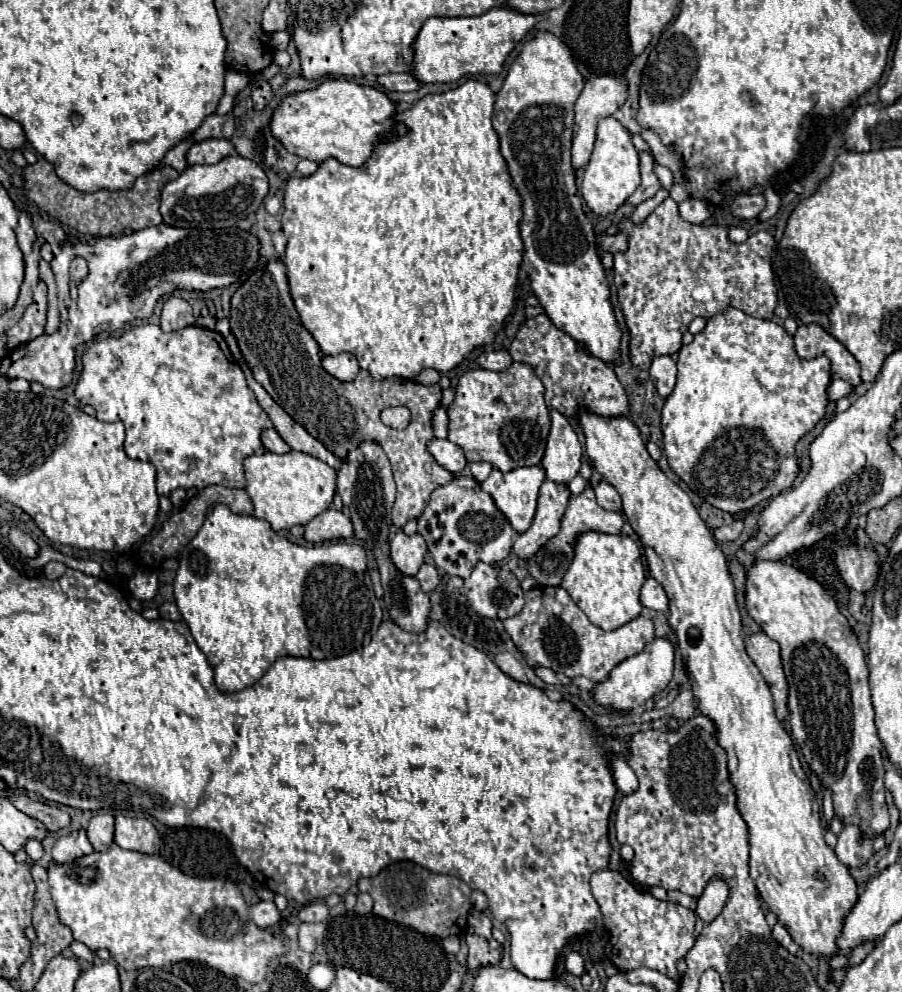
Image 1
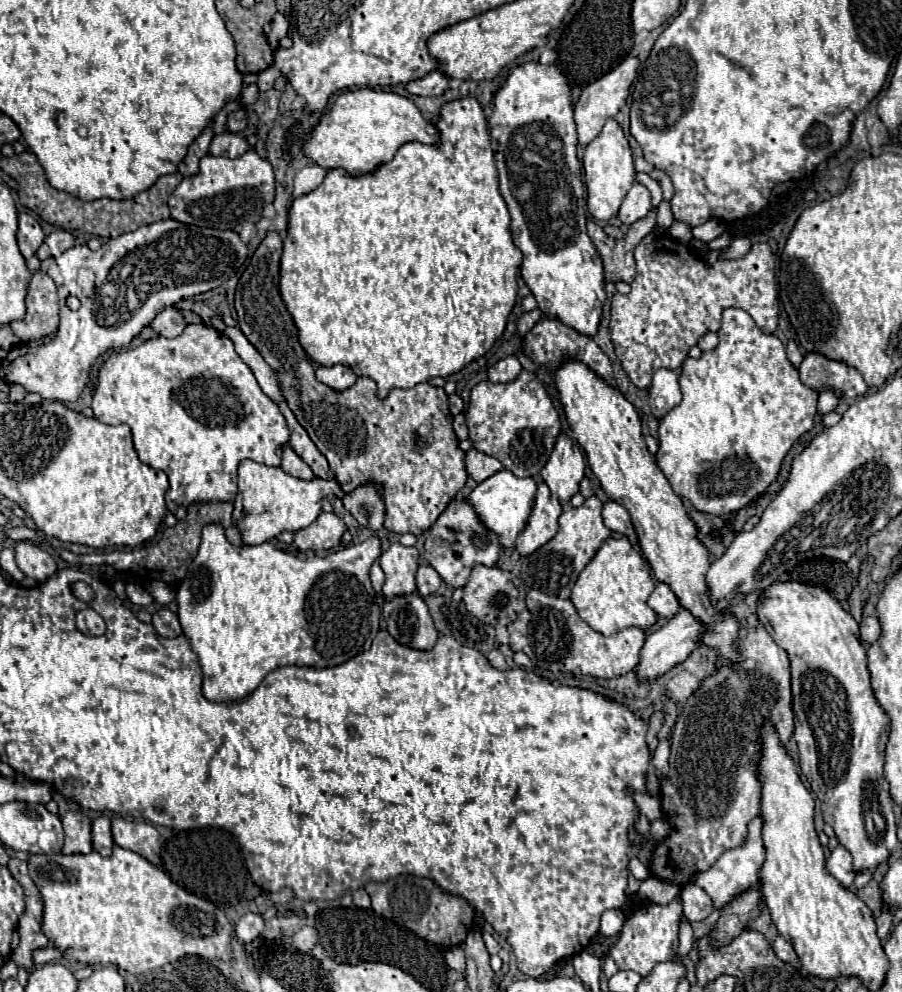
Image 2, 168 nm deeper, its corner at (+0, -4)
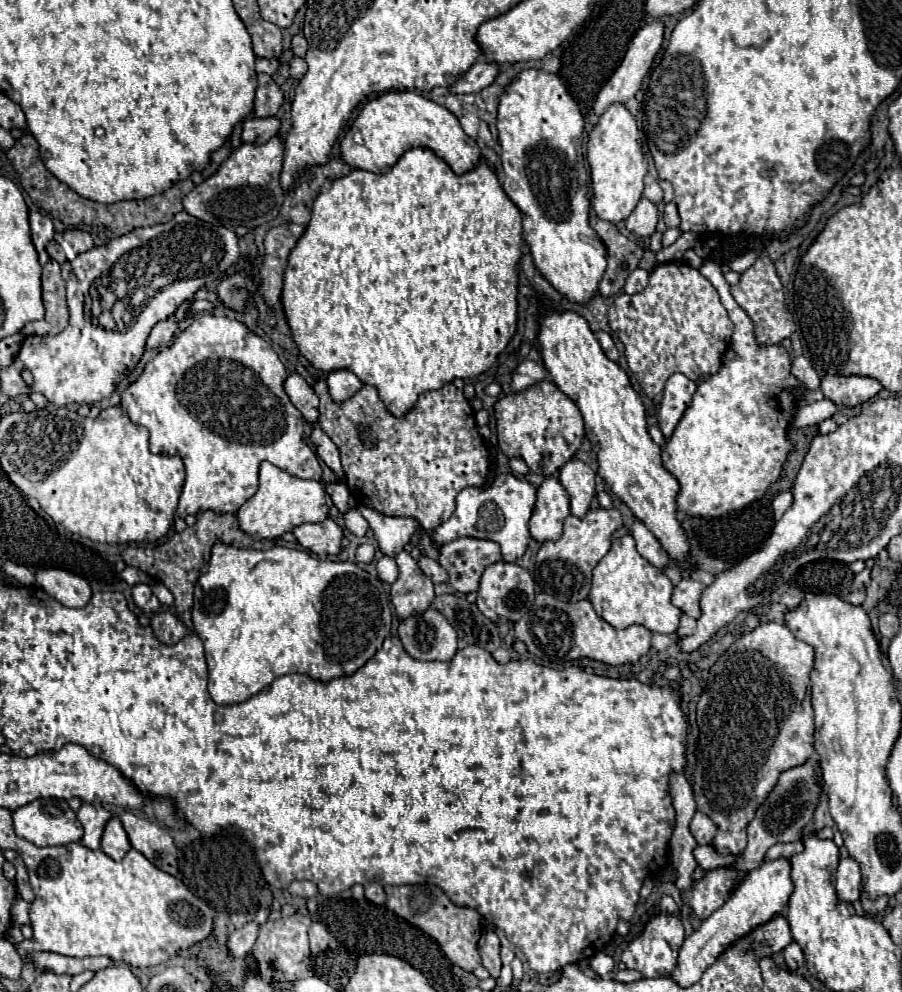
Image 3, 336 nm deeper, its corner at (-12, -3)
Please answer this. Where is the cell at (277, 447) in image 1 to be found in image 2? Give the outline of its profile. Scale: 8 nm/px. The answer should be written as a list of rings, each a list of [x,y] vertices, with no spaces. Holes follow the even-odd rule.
[[[285,445],[283,447],[283,461],[281,461],[281,469],[293,477],[301,477],[303,481],[313,481],[315,475],[313,471],[309,469],[309,465],[289,447]]]

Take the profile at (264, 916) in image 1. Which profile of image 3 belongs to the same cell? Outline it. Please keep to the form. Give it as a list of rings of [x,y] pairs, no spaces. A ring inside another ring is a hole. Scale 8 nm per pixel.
[[[247,922],[243,928],[235,930],[231,936],[229,936],[229,952],[237,958],[243,958],[251,952],[255,940],[259,936],[259,924],[257,922]]]

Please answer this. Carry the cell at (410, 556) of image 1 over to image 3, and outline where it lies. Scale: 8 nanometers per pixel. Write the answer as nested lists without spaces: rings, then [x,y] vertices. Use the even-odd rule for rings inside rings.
[[[409,552],[397,554],[399,578],[391,584],[391,602],[395,606],[397,616],[409,618],[413,612],[425,612],[433,600],[433,582],[425,576],[417,564],[417,560]]]

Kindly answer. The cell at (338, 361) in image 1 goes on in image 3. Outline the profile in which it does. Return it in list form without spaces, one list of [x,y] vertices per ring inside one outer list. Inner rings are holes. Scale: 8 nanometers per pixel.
[[[335,370],[327,376],[329,384],[329,394],[335,402],[343,402],[351,398],[363,384],[361,380],[351,372],[351,370]]]

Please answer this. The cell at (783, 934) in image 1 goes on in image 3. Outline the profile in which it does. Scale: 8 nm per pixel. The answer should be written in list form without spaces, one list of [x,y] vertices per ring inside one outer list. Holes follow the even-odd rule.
[[[793,940],[793,942],[783,950],[783,954],[785,954],[785,962],[787,962],[789,970],[797,970],[799,966],[805,964],[803,950],[801,950],[801,946],[799,946],[795,940]]]

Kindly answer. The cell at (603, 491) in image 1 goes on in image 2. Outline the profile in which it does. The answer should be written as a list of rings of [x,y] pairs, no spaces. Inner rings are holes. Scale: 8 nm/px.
[[[607,501],[603,507],[603,521],[611,531],[617,531],[617,533],[621,531],[621,535],[625,535],[631,541],[631,545],[637,547],[637,533],[625,507],[621,507],[615,501]]]

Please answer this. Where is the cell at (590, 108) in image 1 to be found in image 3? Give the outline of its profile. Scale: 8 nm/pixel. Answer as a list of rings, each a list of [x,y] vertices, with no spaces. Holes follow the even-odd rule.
[[[651,22],[651,24],[645,24],[643,28],[639,28],[639,32],[633,36],[633,40],[631,40],[631,44],[629,44],[629,48],[625,52],[625,58],[623,58],[621,66],[611,76],[611,80],[599,90],[599,94],[595,98],[593,112],[597,116],[601,116],[611,104],[627,104],[627,100],[637,94],[637,90],[641,88],[643,78],[647,76],[647,72],[649,72],[649,68],[651,68],[651,64],[655,60],[655,54],[661,48],[661,42],[663,42],[663,24],[661,22]]]

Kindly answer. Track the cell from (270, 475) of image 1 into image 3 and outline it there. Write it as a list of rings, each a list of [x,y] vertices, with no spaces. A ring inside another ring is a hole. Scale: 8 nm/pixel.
[[[261,462],[259,488],[255,496],[251,496],[239,508],[237,518],[239,518],[239,526],[243,532],[247,532],[253,540],[263,540],[263,538],[279,538],[281,534],[291,532],[299,524],[323,522],[327,514],[329,514],[329,506],[327,506],[325,490],[321,482],[303,480],[303,478],[283,472],[271,462]]]

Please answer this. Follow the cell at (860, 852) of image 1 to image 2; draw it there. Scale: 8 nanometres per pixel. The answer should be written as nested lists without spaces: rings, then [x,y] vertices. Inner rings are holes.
[[[839,845],[839,847],[831,853],[831,857],[829,857],[829,861],[827,861],[827,869],[829,869],[829,873],[831,873],[845,889],[849,889],[849,887],[853,885],[855,871],[853,871],[853,867],[851,867],[851,853],[847,853],[847,849],[843,849],[843,845]]]

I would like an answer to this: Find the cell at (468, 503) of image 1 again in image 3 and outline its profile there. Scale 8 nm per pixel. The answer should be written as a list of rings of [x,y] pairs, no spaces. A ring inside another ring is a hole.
[[[457,538],[439,548],[437,562],[447,570],[449,584],[463,594],[477,592],[479,578],[489,564],[501,560],[501,548],[493,540]]]

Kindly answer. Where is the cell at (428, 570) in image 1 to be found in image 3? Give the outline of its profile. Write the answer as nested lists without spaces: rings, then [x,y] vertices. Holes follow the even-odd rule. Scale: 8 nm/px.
[[[423,556],[423,558],[419,560],[419,568],[423,570],[423,574],[427,574],[427,576],[433,580],[433,584],[443,584],[443,582],[447,582],[447,572],[441,568],[441,564],[439,564],[437,560]]]

